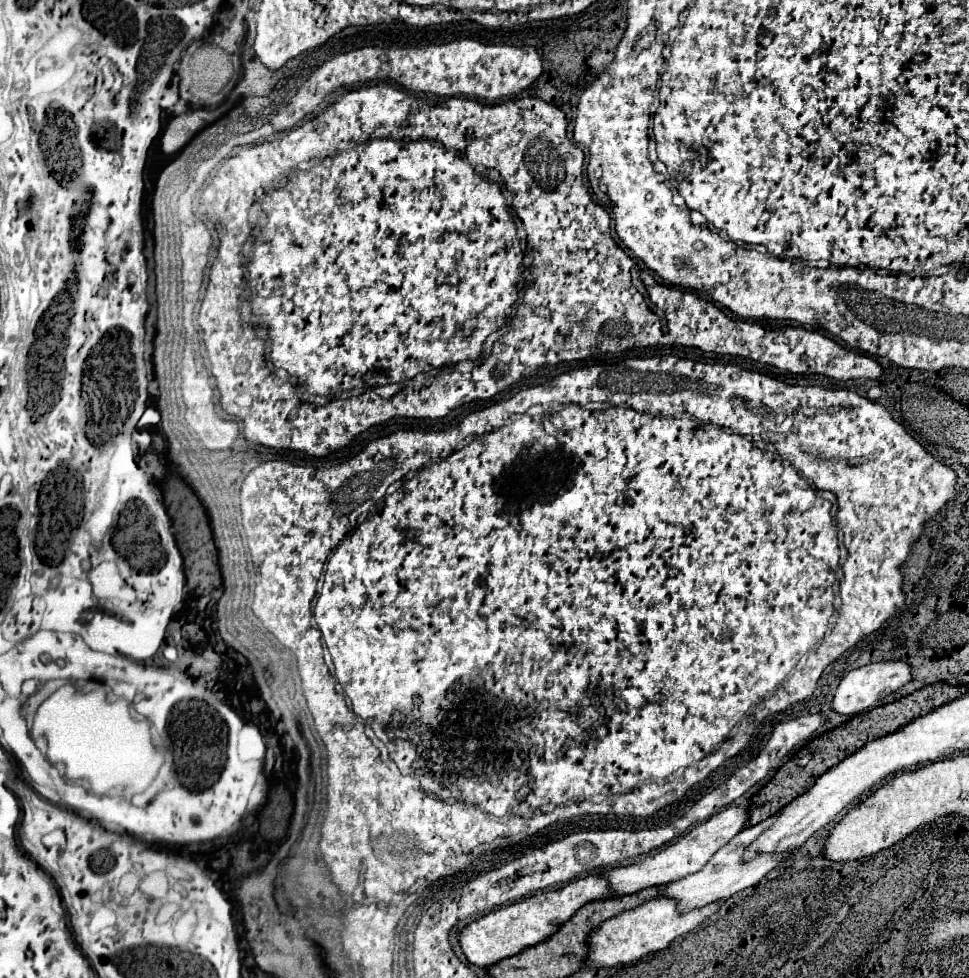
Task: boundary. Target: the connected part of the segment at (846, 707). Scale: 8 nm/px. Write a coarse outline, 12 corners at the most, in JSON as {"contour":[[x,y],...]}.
{"contour":[[904,662],[850,670],[832,710],[854,716],[912,680]]}

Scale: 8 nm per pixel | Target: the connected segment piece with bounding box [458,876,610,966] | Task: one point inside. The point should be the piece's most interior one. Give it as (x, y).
(504, 932)

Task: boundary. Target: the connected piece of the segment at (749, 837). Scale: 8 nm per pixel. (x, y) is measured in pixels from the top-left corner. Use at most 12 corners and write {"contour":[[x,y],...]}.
{"contour":[[774,816],[736,834],[708,864],[660,890],[690,912],[758,884],[790,854],[742,854]]}

